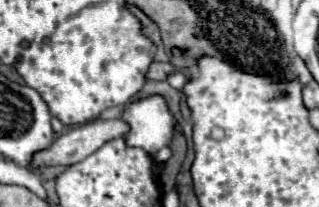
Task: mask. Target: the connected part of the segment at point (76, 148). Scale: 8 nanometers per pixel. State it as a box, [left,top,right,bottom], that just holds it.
[36,118,130,166]

